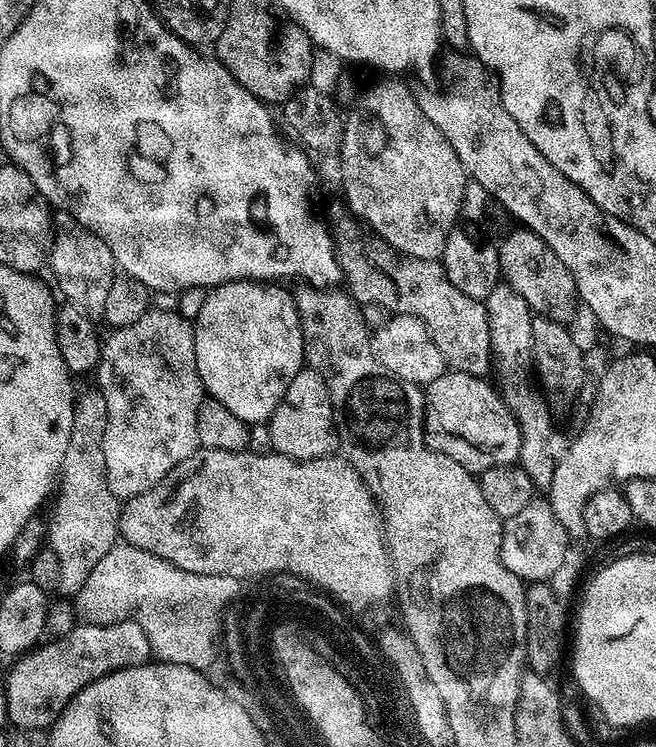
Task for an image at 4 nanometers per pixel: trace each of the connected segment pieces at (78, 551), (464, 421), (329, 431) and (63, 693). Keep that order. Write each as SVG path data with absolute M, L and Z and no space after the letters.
M98 390L84 392L74 400L74 426L70 430L70 442L66 442L66 458L62 458L58 487L54 492L52 517L46 520L46 544L58 554L62 570L62 582L58 592L61 597L75 597L78 590L90 578L90 570L106 558L106 554L118 542L118 523L120 521L121 501L108 489L106 482L106 462L102 458L102 434L106 430L106 398Z
M445 370L423 389L424 440L433 452L454 458L458 466L479 474L520 459L520 431L499 391L485 377Z
M305 366L301 368L298 374L294 374L294 382L290 382L282 402L274 410L268 429L272 435L273 449L280 455L288 456L292 460L313 460L314 458L333 455L337 451L338 441L336 429L332 422L330 394L326 390L326 382L314 369Z
M123 620L118 624L85 624L77 623L65 637L51 639L34 651L15 661L12 673L8 676L8 718L13 729L24 728L51 729L53 722L66 710L68 703L76 697L88 684L98 678L117 672L118 666L136 668L140 664L149 663L152 647L142 630L142 626L132 620Z

